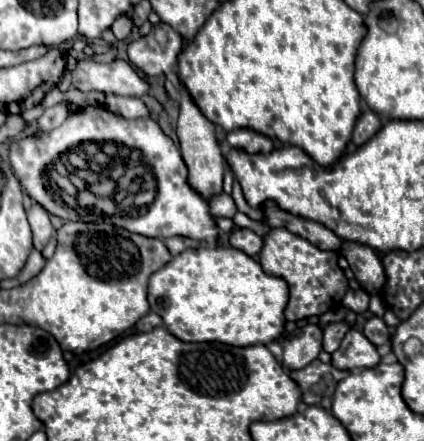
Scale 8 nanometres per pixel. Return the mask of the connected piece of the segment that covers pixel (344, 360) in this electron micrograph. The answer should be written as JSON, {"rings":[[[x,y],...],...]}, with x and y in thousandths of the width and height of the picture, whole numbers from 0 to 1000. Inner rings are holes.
{"rings":[[[825,744],[816,753],[802,789],[783,803],[783,825],[802,839],[887,830],[887,821],[896,821],[887,785],[840,744]]]}

